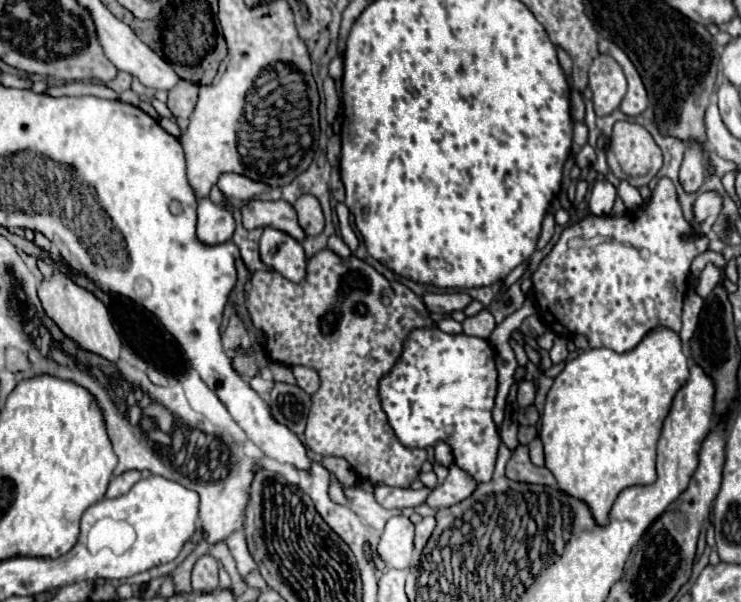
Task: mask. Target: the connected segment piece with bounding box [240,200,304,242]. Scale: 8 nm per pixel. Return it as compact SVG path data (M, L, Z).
M250 200L242 208L242 224L244 228L264 228L264 226L274 226L282 232L288 232L296 240L304 240L304 230L298 226L298 218L294 208L284 202L262 202L262 200Z

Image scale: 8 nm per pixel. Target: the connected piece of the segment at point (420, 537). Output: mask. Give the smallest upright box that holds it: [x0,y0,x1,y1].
[414,516,436,552]

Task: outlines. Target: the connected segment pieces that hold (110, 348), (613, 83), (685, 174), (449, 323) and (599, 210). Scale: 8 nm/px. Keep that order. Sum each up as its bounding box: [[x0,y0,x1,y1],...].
[[38,272,123,362],[588,54,626,116],[680,144,704,194],[436,318,462,334],[590,182,616,216]]

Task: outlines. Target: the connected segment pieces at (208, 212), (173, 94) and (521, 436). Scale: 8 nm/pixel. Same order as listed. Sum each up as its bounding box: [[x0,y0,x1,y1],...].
[[196,198,234,246],[166,80,198,118],[518,426,538,445]]

